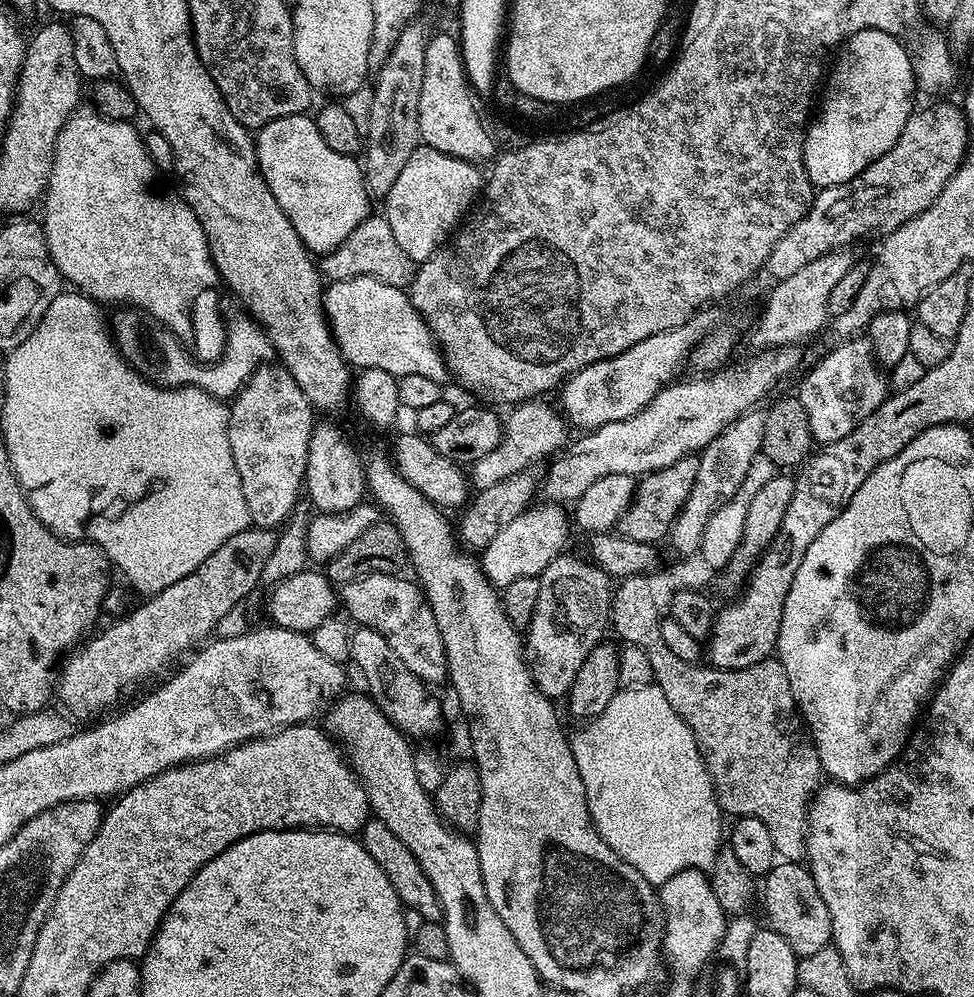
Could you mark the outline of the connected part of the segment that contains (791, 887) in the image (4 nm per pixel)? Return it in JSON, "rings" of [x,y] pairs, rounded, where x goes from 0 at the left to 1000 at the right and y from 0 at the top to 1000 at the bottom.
{"rings":[[[799,865],[782,881],[782,903],[784,899],[784,919],[787,930],[803,937],[811,945],[811,953],[817,960],[836,957],[854,947],[852,913],[836,889],[832,873],[821,865]]]}

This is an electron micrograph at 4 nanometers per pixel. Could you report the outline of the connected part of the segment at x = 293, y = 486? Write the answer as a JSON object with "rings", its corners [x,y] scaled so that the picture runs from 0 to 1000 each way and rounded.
{"rings":[[[283,363],[268,365],[237,402],[234,414],[236,451],[240,455],[240,467],[244,467],[244,479],[248,483],[248,499],[253,499],[255,520],[262,529],[286,531],[305,509],[304,501],[310,497],[314,455],[318,451],[318,435],[322,428],[320,416],[320,404],[314,395],[310,395],[306,383],[302,383],[297,373]]]}

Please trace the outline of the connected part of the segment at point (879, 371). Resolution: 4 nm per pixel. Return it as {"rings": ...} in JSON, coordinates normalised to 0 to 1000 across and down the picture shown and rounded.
{"rings":[[[882,335],[872,340],[863,340],[859,345],[859,349],[852,350],[826,375],[825,382],[822,383],[821,390],[819,390],[823,411],[828,411],[828,420],[832,422],[832,435],[835,442],[842,447],[860,443],[860,439],[869,439],[869,435],[873,435],[873,431],[877,431],[877,427],[881,427],[889,419],[893,419],[893,415],[897,415],[897,411],[901,411],[901,407],[906,407],[906,403],[911,401],[914,396],[912,381],[908,378],[911,377],[909,370],[905,369],[903,364],[899,362],[899,356],[890,336]]]}

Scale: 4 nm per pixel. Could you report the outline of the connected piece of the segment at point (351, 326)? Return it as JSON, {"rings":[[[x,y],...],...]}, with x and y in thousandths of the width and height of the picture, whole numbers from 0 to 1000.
{"rings":[[[364,277],[354,281],[340,282],[332,290],[333,314],[337,317],[337,325],[341,328],[341,338],[349,349],[349,355],[362,370],[396,371],[396,375],[408,379],[417,375],[434,375],[437,379],[446,379],[453,387],[462,381],[460,365],[453,353],[439,325],[431,317],[430,311],[423,306],[423,298],[409,287],[396,287],[396,283],[388,283],[388,279]]]}

